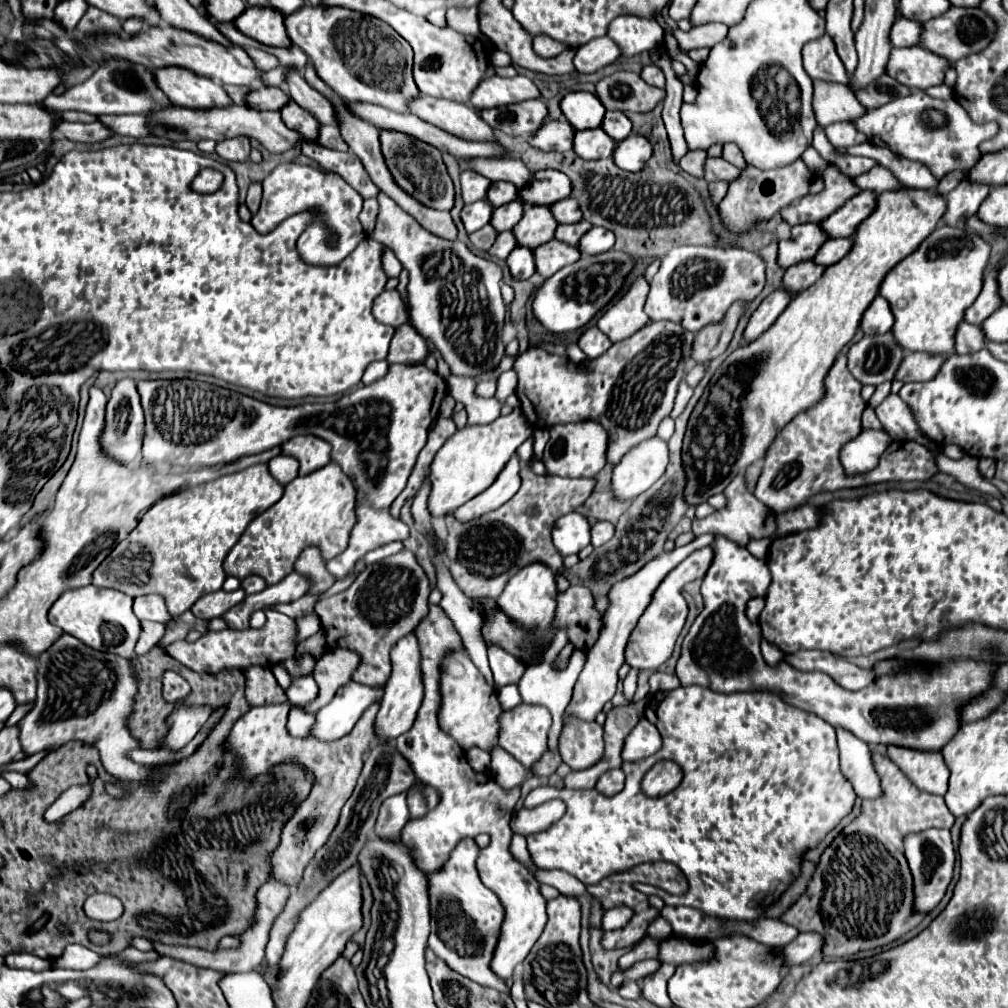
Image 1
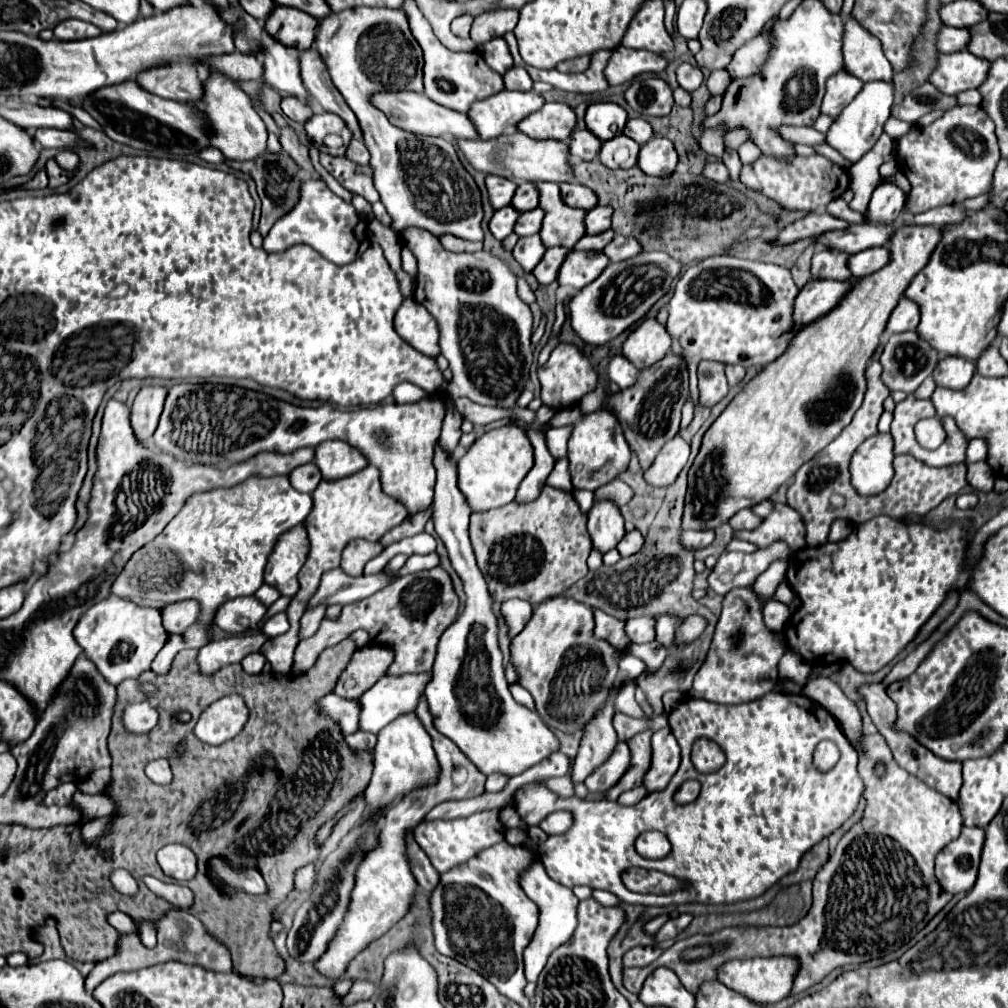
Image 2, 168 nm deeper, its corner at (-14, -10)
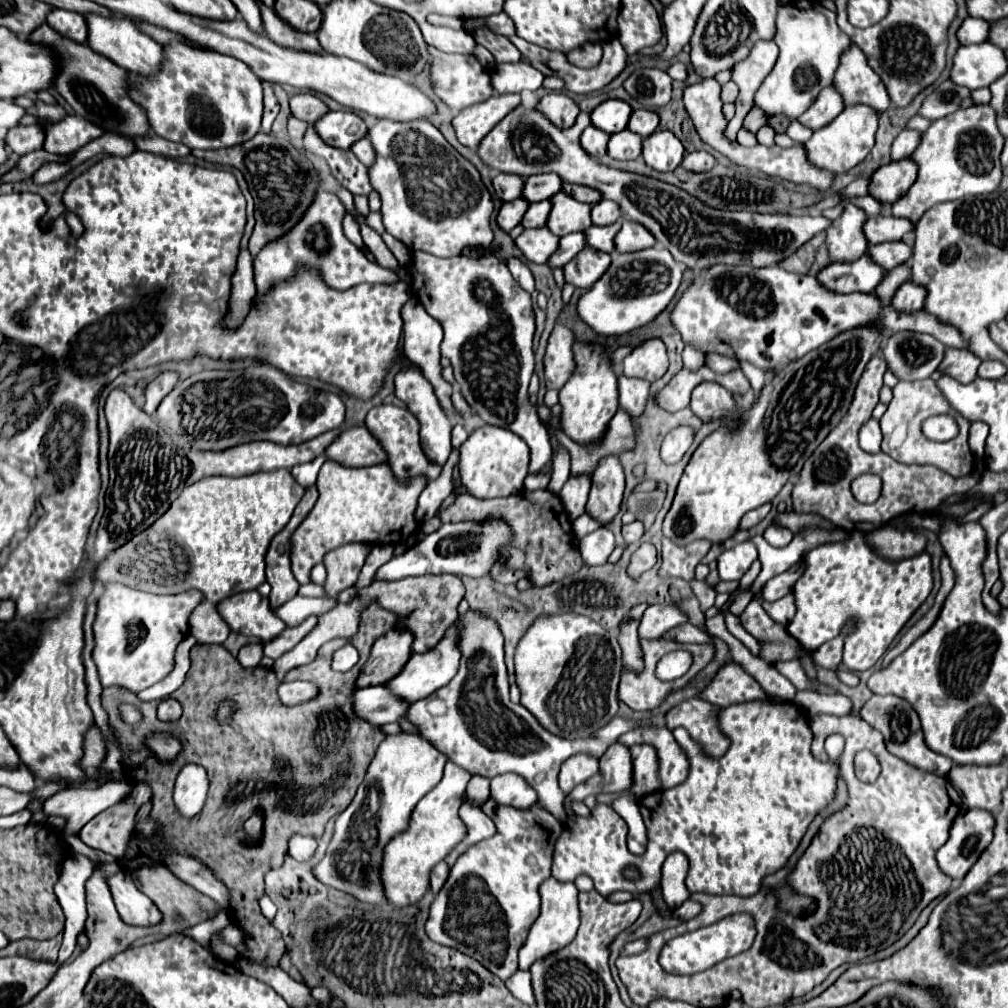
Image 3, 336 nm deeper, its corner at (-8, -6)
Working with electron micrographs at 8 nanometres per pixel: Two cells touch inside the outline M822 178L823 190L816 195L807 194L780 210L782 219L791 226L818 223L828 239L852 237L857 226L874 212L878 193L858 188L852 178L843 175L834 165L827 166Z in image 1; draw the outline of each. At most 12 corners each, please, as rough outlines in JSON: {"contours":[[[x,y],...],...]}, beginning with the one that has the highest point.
{"contours":[[[834,165],[825,185],[780,210],[789,225],[820,223],[862,189]],[[861,190],[818,223],[828,239],[852,237],[878,193]]]}

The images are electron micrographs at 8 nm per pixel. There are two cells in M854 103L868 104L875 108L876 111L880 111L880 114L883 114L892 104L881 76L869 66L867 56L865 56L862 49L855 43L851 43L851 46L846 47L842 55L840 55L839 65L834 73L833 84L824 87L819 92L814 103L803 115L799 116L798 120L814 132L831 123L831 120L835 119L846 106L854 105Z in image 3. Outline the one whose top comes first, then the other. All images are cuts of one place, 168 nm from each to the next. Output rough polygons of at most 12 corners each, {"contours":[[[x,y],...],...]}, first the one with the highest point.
{"contours":[[[855,43],[840,55],[832,85],[845,106],[892,104],[881,76]],[[831,84],[819,92],[798,120],[814,132],[845,107]]]}

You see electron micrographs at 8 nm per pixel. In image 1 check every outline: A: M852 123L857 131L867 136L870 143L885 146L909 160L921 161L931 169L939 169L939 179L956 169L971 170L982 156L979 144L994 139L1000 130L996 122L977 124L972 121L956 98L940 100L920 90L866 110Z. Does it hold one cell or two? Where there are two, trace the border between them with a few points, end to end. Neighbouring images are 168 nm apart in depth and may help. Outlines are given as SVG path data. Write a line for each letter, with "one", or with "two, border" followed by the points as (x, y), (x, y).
A: one

